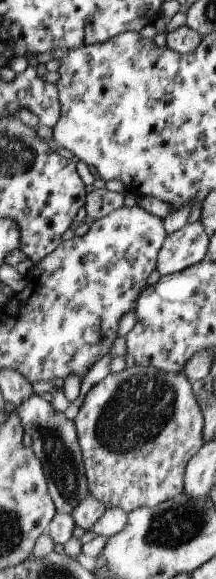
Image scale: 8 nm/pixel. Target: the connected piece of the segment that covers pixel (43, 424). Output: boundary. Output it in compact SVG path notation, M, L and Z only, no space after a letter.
M36 393L28 400L24 400L16 412L18 412L25 432L30 434L30 438L32 438L31 447L43 465L48 492L52 497L56 512L71 513L89 493L82 451L74 421L66 418L64 413L54 410L50 402L46 402L42 396Z

